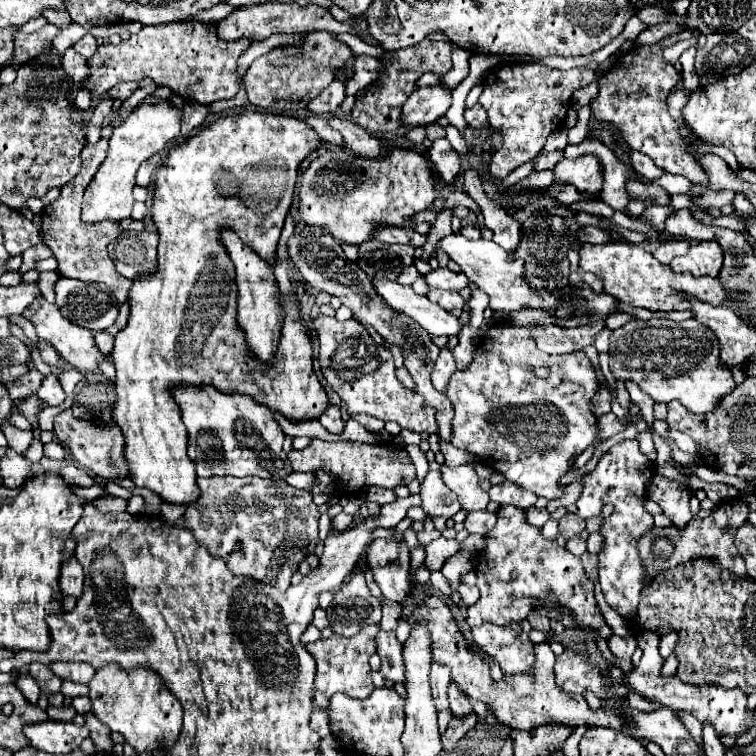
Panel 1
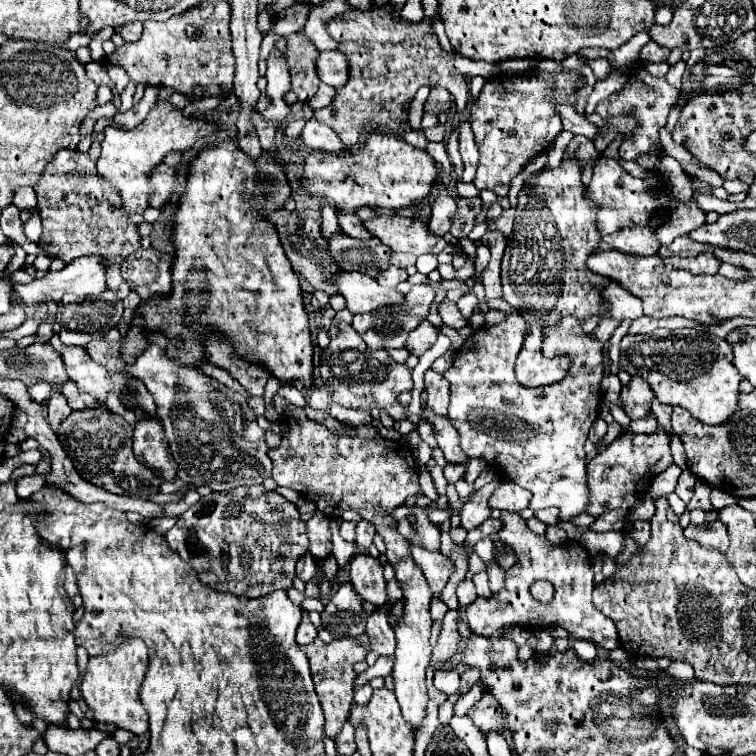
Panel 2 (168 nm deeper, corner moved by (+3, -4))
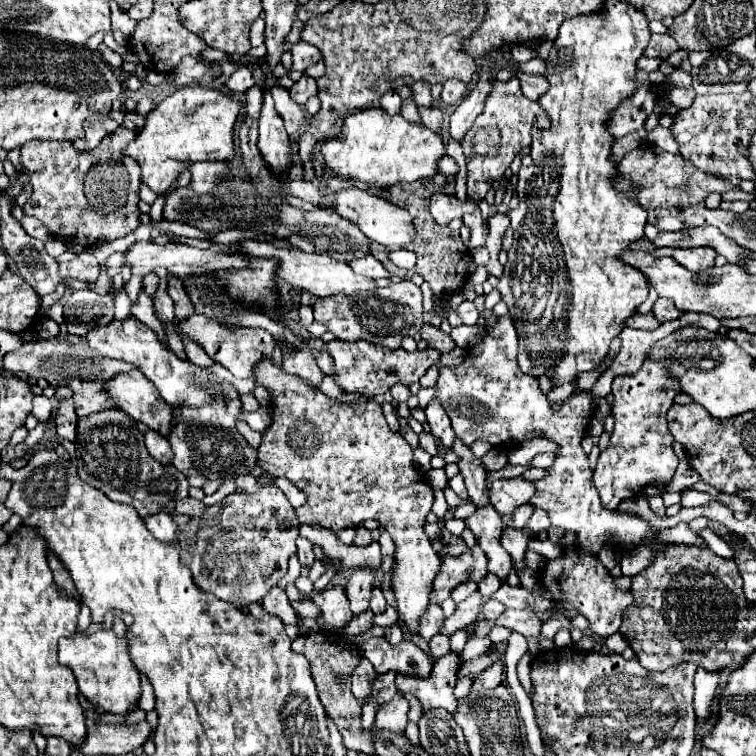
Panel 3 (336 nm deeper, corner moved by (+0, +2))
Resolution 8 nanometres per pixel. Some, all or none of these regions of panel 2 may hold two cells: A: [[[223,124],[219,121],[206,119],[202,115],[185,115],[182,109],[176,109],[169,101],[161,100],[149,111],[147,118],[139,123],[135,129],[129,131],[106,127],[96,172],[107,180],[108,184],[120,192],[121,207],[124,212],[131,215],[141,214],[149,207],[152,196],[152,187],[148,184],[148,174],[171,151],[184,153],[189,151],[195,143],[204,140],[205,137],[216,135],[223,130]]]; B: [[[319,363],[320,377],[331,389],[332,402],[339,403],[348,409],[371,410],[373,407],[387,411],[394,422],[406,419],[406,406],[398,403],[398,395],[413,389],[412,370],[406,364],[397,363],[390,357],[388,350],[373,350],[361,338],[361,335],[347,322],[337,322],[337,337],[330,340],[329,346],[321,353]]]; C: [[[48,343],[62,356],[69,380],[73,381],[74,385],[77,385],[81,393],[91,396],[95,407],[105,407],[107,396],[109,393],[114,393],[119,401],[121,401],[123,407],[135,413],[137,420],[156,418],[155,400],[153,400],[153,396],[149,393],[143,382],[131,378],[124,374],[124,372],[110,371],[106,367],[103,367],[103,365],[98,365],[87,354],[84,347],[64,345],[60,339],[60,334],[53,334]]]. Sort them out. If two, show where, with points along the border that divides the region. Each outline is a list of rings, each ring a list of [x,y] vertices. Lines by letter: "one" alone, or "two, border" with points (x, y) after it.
A: one
B: one
C: one

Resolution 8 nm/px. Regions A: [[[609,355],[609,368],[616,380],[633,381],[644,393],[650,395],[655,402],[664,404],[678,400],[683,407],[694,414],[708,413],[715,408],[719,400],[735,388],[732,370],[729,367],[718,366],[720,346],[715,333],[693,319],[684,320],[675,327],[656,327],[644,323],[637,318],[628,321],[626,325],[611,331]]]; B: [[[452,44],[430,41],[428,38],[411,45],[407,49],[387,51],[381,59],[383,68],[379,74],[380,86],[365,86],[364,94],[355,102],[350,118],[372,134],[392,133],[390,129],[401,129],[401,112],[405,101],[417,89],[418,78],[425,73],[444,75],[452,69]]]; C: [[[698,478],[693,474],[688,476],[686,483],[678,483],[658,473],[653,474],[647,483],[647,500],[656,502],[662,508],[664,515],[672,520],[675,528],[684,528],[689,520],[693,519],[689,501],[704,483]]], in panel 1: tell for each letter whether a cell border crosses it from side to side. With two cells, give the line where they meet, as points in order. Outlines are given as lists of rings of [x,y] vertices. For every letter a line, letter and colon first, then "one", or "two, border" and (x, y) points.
A: one
B: one
C: one

